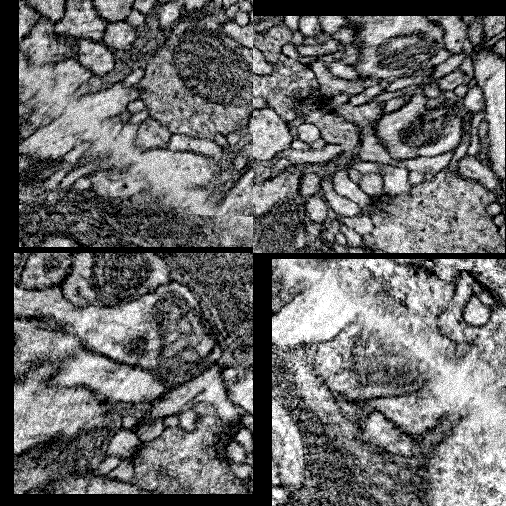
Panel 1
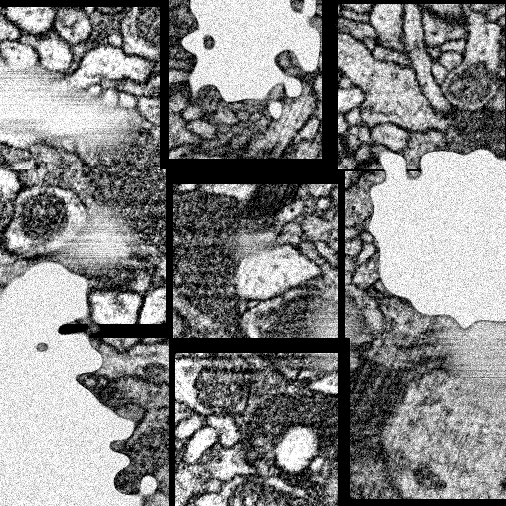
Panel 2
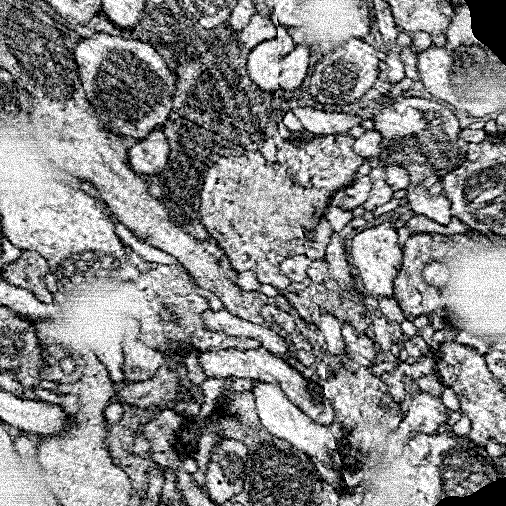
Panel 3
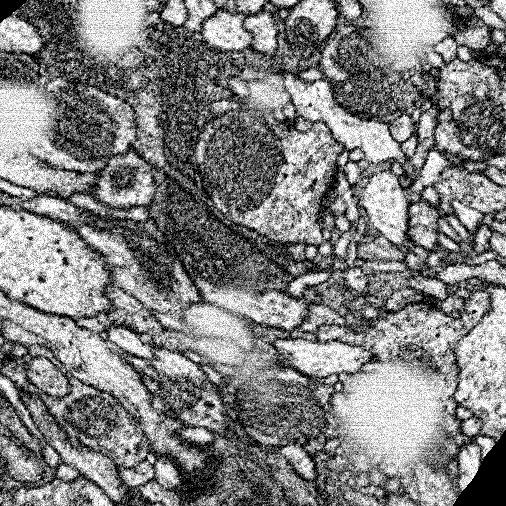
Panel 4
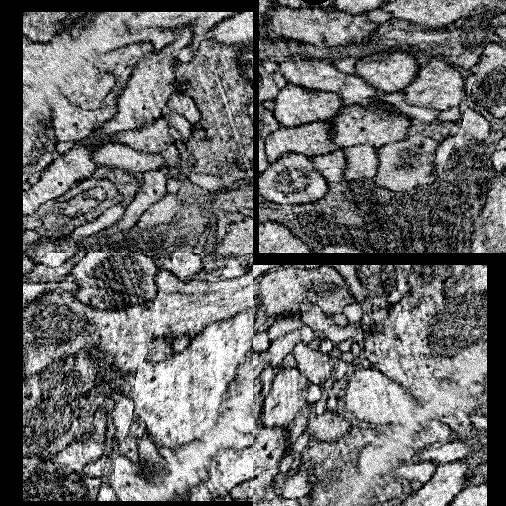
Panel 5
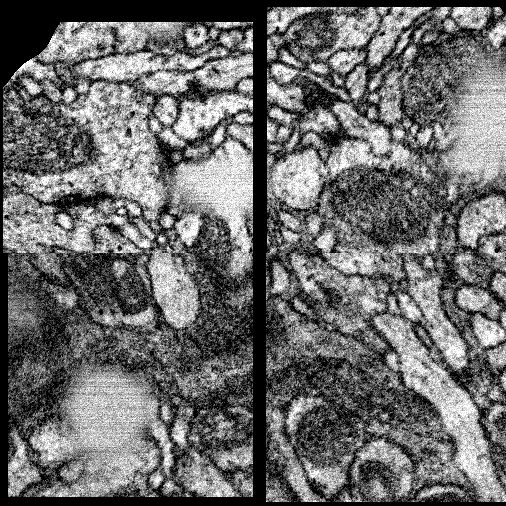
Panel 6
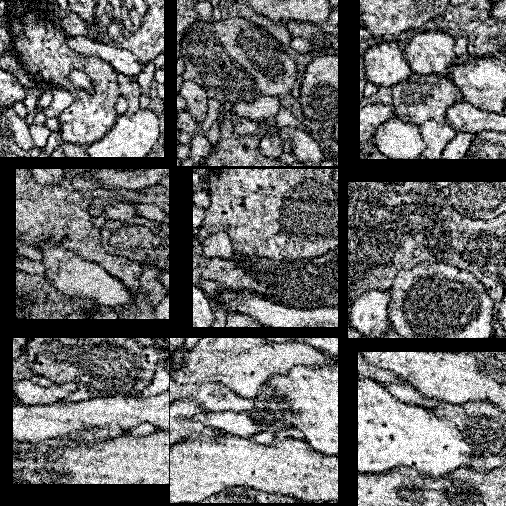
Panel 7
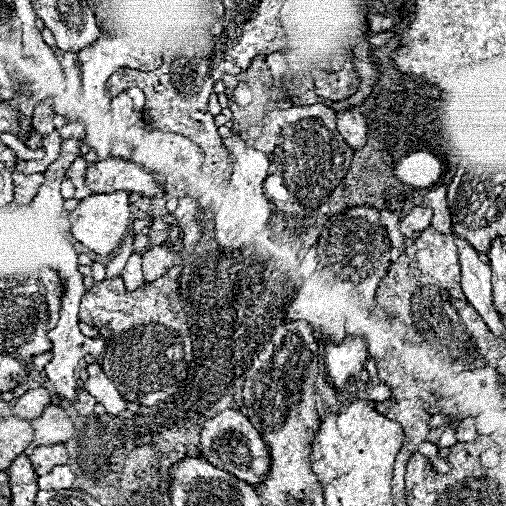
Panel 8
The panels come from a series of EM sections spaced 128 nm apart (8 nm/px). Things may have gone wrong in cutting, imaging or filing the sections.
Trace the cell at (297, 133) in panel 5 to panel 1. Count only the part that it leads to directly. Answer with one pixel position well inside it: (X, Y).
(45, 46)

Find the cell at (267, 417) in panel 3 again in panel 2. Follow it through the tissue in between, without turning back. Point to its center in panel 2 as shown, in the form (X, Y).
(260, 277)

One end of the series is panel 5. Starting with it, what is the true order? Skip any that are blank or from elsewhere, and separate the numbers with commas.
5, 3, 7, 4, 8, 2, 6, 1

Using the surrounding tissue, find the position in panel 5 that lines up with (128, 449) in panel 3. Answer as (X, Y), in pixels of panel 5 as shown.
(205, 191)

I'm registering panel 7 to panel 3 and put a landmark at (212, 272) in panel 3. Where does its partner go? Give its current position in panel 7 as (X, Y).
(241, 285)

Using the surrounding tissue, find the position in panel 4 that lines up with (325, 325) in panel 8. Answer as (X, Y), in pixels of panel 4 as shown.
(155, 322)

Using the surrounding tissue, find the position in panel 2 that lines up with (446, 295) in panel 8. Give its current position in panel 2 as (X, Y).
(179, 470)

